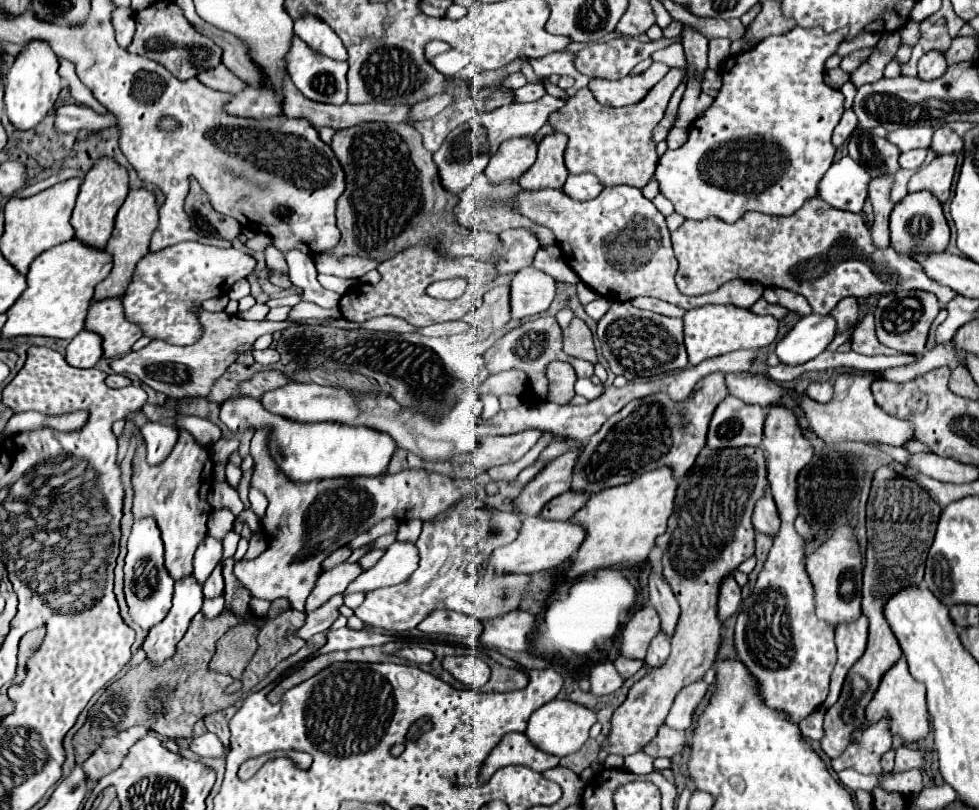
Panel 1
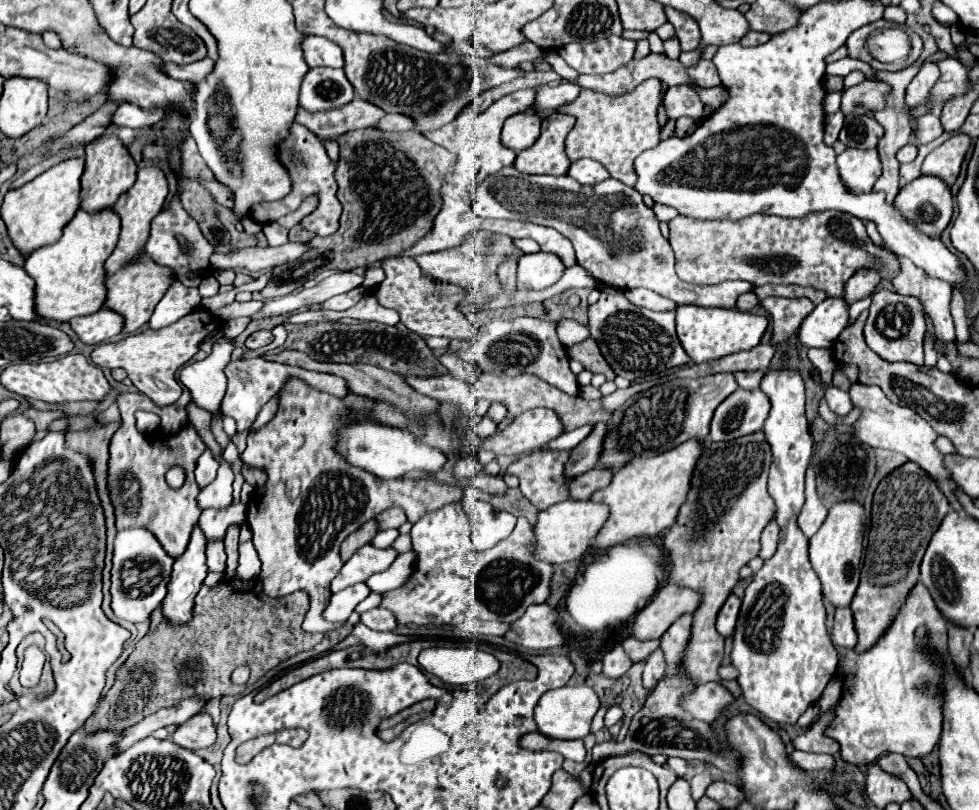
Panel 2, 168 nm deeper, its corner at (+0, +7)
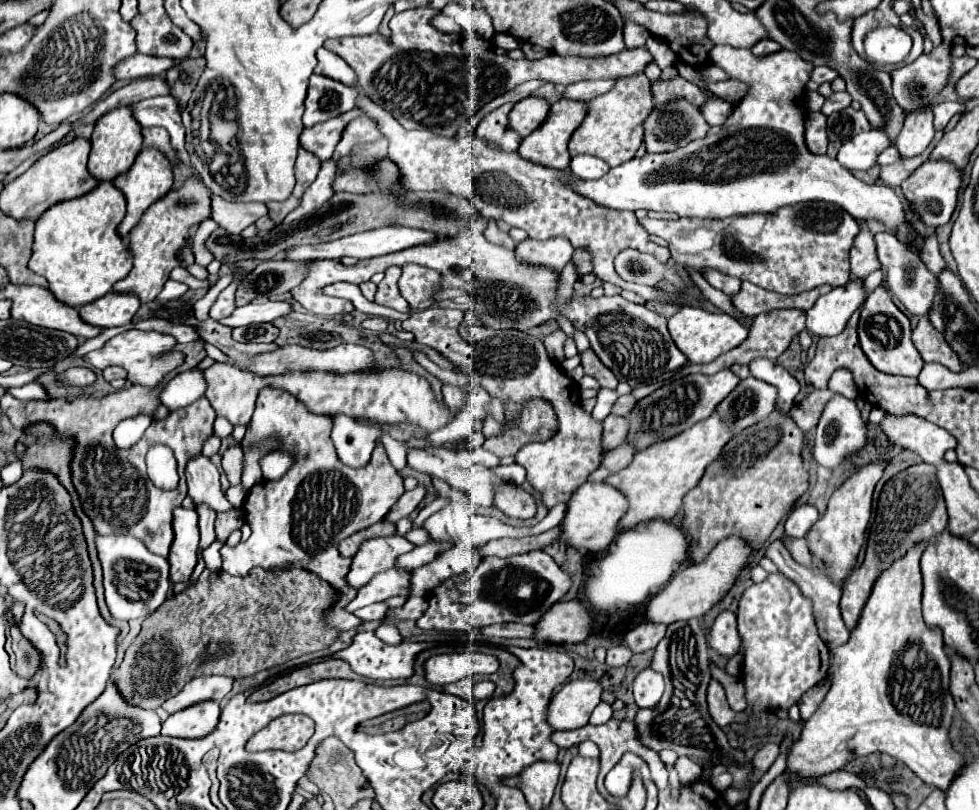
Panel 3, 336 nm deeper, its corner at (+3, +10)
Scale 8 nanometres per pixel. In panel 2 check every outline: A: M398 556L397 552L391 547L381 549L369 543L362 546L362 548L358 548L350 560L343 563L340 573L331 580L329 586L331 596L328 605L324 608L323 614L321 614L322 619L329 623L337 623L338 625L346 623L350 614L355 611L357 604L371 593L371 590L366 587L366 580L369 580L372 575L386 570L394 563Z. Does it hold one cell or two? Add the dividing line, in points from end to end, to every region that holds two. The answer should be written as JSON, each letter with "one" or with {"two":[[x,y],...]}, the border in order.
{"A":{"two":[[365,583],[353,583],[331,593]]}}

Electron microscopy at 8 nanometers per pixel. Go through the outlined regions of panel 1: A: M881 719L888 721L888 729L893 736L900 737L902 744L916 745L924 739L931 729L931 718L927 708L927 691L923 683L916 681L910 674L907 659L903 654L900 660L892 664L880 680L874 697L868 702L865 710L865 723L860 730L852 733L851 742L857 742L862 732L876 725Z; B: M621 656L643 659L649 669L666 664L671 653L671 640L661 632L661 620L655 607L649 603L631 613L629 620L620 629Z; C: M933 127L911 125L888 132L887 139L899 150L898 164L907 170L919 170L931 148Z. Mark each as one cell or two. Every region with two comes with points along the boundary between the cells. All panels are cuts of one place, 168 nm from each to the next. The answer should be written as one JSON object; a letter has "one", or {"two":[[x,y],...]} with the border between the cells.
{"A":"one","B":{"two":[[660,631],[649,642],[643,659]]},"C":{"two":[[927,149],[913,148],[900,153]]}}

